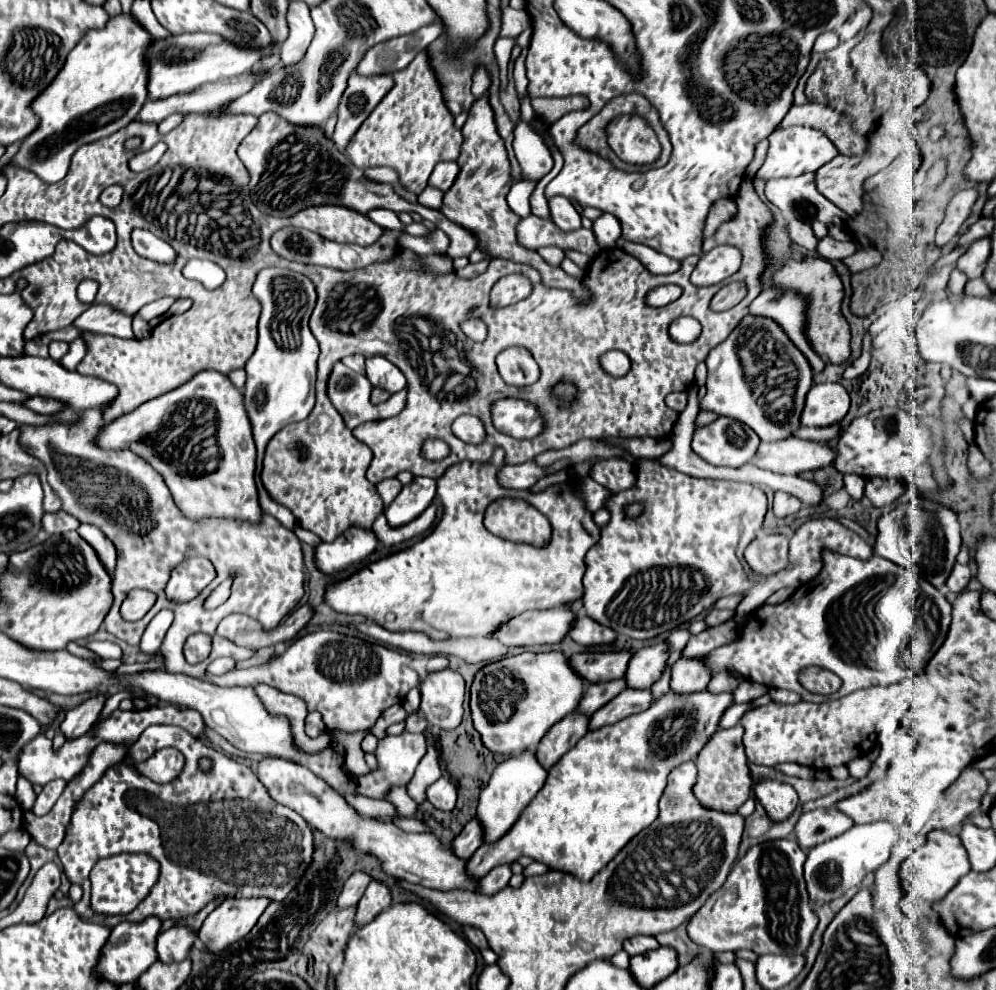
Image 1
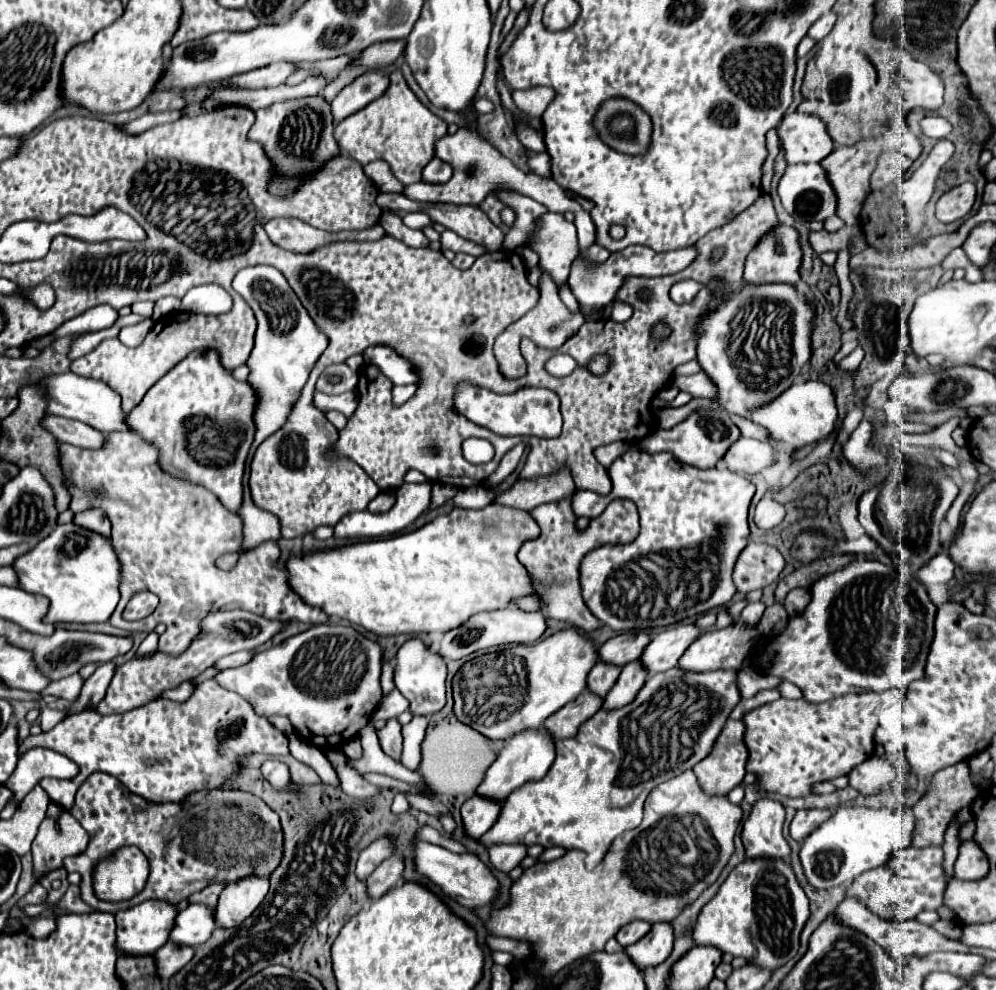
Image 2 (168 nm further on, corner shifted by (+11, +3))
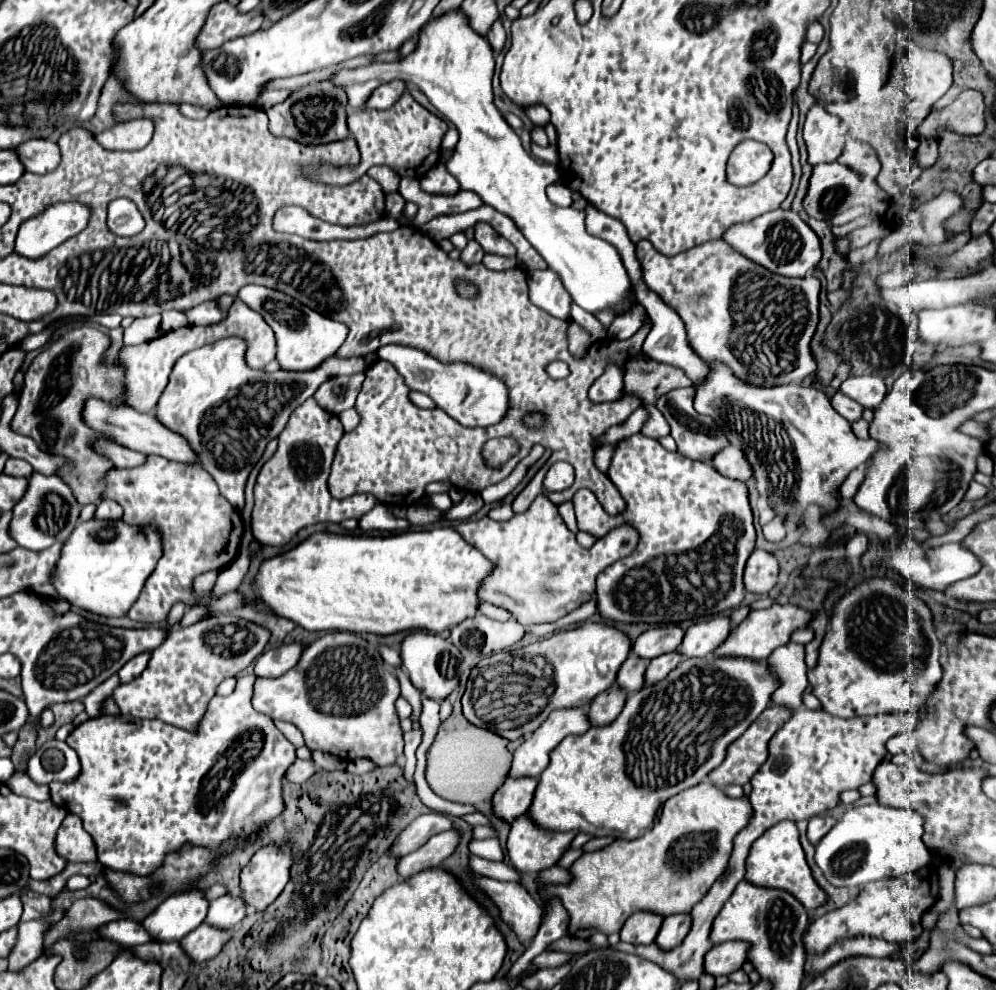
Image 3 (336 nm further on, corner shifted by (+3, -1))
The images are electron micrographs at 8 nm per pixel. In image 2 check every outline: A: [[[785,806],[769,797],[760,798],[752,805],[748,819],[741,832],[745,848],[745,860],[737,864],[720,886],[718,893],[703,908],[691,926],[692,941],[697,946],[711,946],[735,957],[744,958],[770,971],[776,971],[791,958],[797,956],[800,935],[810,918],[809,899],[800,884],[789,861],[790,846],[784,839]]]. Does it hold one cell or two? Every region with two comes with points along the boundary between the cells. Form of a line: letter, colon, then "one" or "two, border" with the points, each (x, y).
A: two, border (745, 859), (747, 857), (773, 856), (785, 858), (788, 861)

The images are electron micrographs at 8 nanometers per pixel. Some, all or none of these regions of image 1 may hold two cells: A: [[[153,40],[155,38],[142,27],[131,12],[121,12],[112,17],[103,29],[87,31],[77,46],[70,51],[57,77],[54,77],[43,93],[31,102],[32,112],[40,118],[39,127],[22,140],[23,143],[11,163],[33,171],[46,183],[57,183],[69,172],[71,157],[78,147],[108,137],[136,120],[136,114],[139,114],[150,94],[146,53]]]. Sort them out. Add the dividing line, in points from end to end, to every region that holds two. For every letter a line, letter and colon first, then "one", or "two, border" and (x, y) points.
A: one

